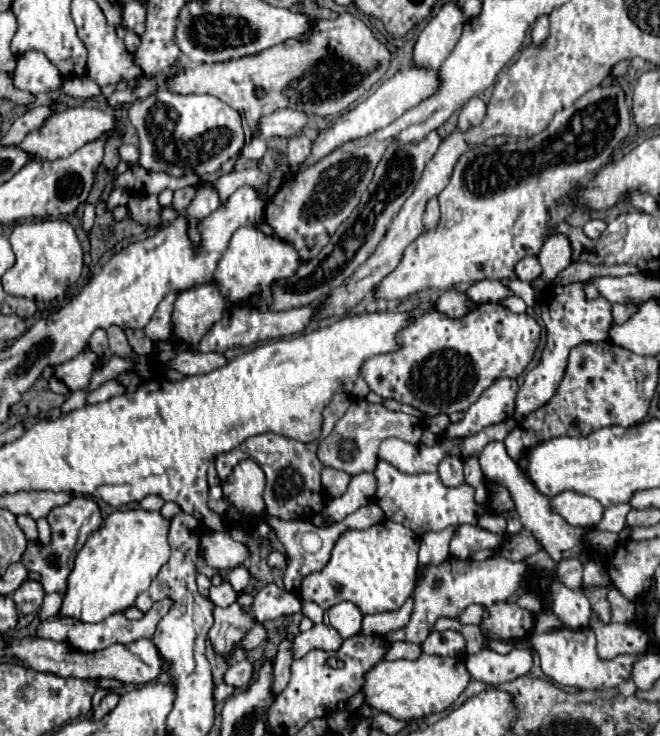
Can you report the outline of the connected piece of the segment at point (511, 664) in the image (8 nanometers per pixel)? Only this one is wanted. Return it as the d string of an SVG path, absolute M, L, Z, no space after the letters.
M484 647L478 655L466 655L464 665L474 681L498 685L526 675L532 667L532 651L512 651L498 655Z

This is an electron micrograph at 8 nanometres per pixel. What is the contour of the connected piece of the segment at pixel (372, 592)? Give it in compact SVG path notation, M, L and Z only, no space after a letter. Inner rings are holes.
M384 519L364 531L348 529L338 537L332 557L324 569L302 579L298 595L322 609L342 601L352 601L364 615L396 611L414 591L418 547L420 537L412 529L390 519Z

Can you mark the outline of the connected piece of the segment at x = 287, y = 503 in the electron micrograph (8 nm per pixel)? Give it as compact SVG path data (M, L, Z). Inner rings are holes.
M266 433L258 437L246 439L236 453L246 451L246 457L254 457L254 461L262 467L266 473L266 491L264 491L264 503L266 503L266 515L274 515L278 519L304 519L310 513L322 511L322 483L320 483L320 471L322 461L316 457L318 441L314 443L300 443L294 439L288 439L284 435Z

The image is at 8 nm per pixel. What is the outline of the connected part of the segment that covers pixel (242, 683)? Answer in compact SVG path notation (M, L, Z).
M244 659L244 661L234 663L234 665L228 667L228 671L224 675L224 681L238 689L238 687L246 687L250 683L252 675L254 675L254 667L252 667L252 663L248 659Z

